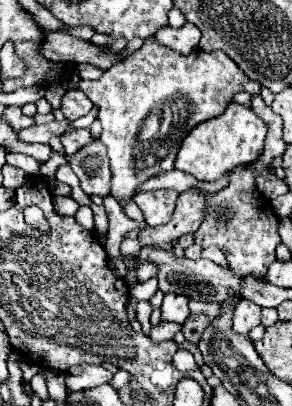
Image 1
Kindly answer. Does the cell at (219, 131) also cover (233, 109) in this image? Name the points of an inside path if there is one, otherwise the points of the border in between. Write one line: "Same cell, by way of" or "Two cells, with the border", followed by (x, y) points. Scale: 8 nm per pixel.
Same cell, by way of (223, 119)

